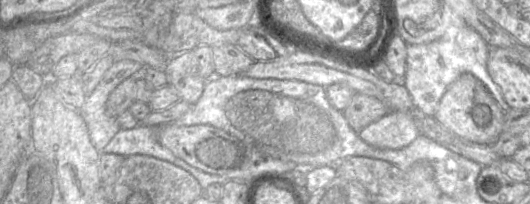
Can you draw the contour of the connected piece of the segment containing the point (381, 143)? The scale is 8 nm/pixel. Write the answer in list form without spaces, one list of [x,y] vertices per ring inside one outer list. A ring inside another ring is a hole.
[[[390,110],[379,120],[358,132],[368,144],[384,149],[400,149],[414,141],[420,131],[415,123],[414,111]]]

